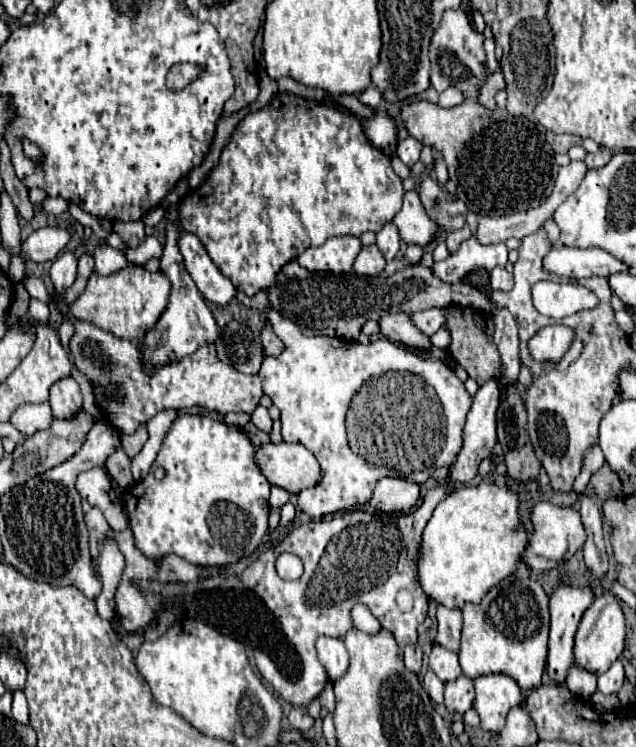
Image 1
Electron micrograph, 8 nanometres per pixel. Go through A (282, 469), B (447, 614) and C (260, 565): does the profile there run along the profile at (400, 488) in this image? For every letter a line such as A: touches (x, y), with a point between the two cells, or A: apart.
A: apart
B: apart
C: touches (395, 512)

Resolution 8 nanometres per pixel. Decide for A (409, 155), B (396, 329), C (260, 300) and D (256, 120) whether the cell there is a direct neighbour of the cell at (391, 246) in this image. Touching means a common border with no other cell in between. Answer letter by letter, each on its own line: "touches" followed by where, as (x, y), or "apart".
A: apart
B: apart
C: apart
D: touches (383, 226)

